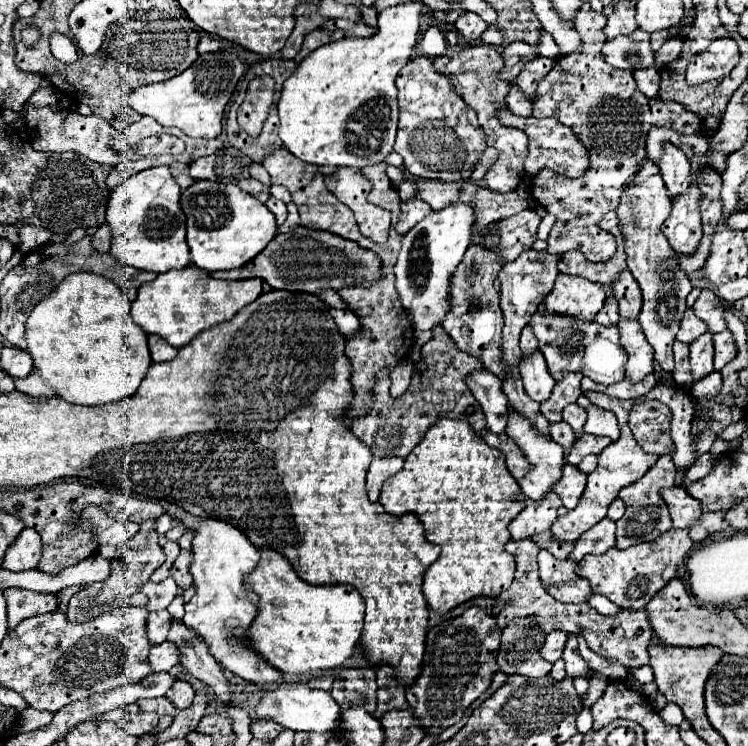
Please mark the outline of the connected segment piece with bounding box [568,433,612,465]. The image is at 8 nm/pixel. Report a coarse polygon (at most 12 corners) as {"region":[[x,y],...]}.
{"region":[[582,433],[568,453],[578,465],[586,455],[600,453],[612,441]]}

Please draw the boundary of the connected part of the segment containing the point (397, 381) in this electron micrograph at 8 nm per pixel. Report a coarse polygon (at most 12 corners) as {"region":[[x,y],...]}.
{"region":[[406,357],[390,371],[390,395],[400,399],[414,363]]}

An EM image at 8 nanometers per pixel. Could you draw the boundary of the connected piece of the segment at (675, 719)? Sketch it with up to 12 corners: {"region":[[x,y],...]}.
{"region":[[668,703],[660,717],[668,725],[680,725],[684,715],[678,705]]}

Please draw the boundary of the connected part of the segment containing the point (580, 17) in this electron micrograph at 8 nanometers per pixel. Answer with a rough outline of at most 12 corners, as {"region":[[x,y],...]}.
{"region":[[584,3],[574,19],[578,33],[600,33],[606,15]]}

